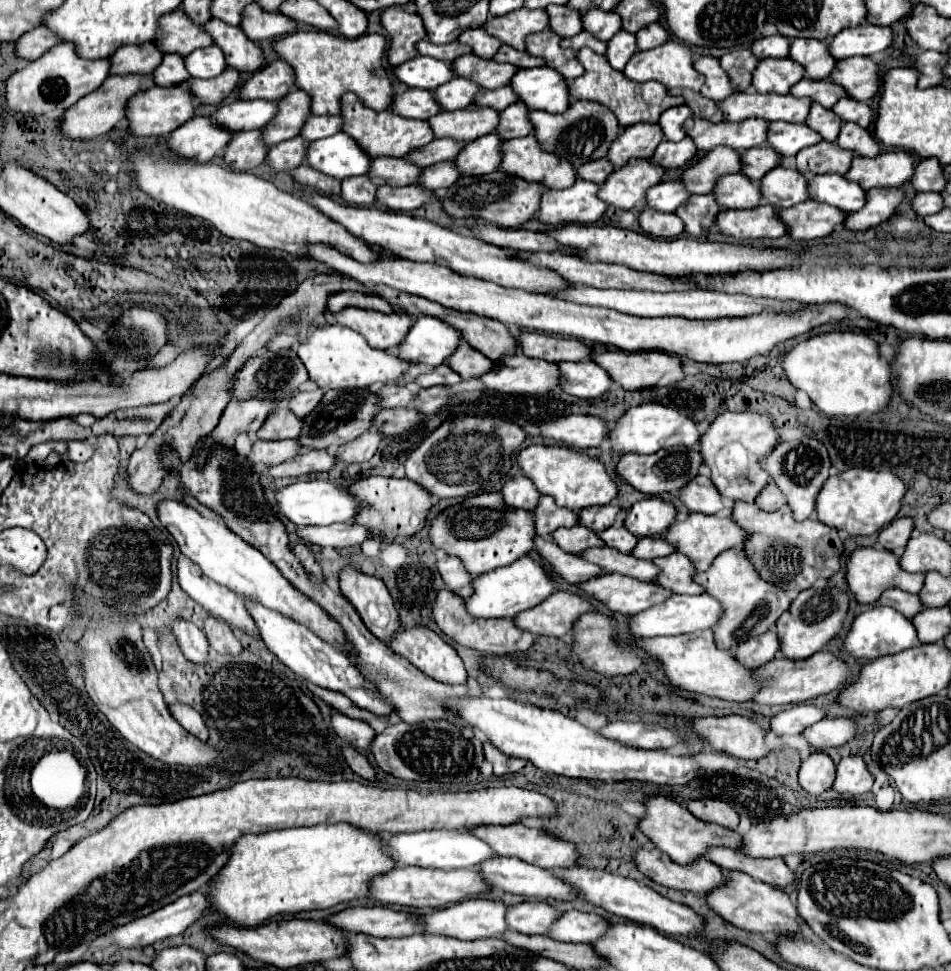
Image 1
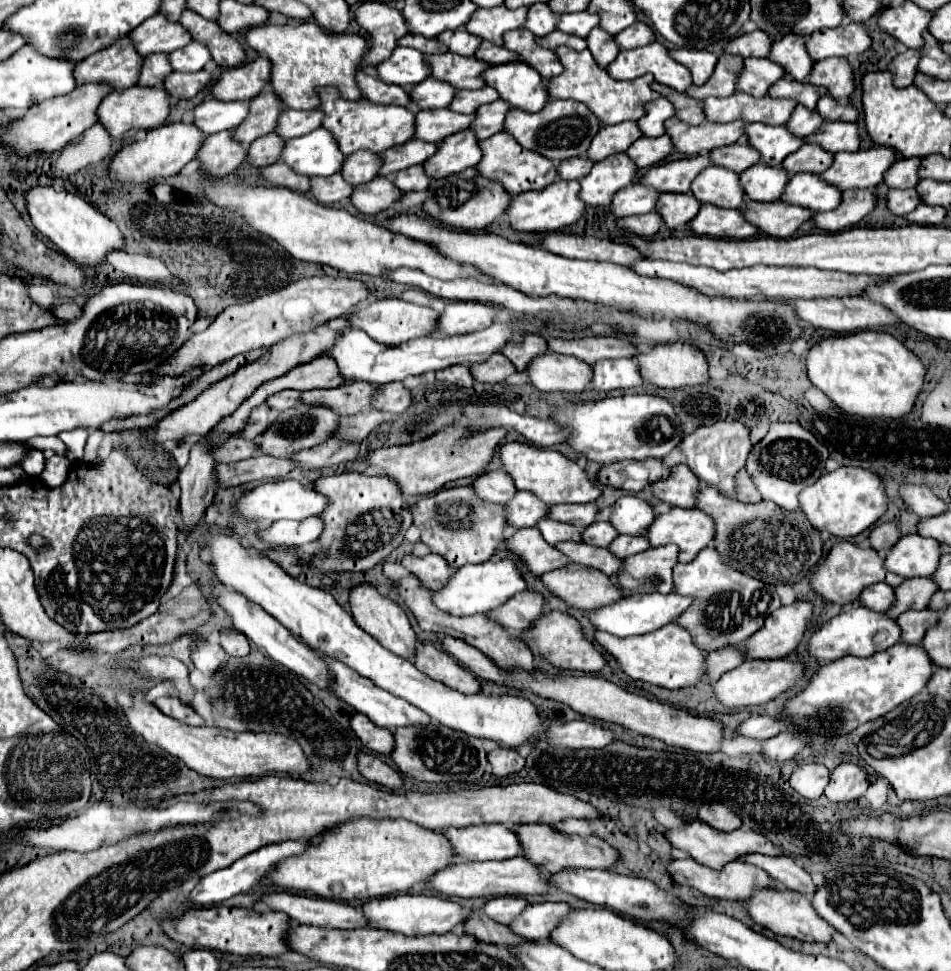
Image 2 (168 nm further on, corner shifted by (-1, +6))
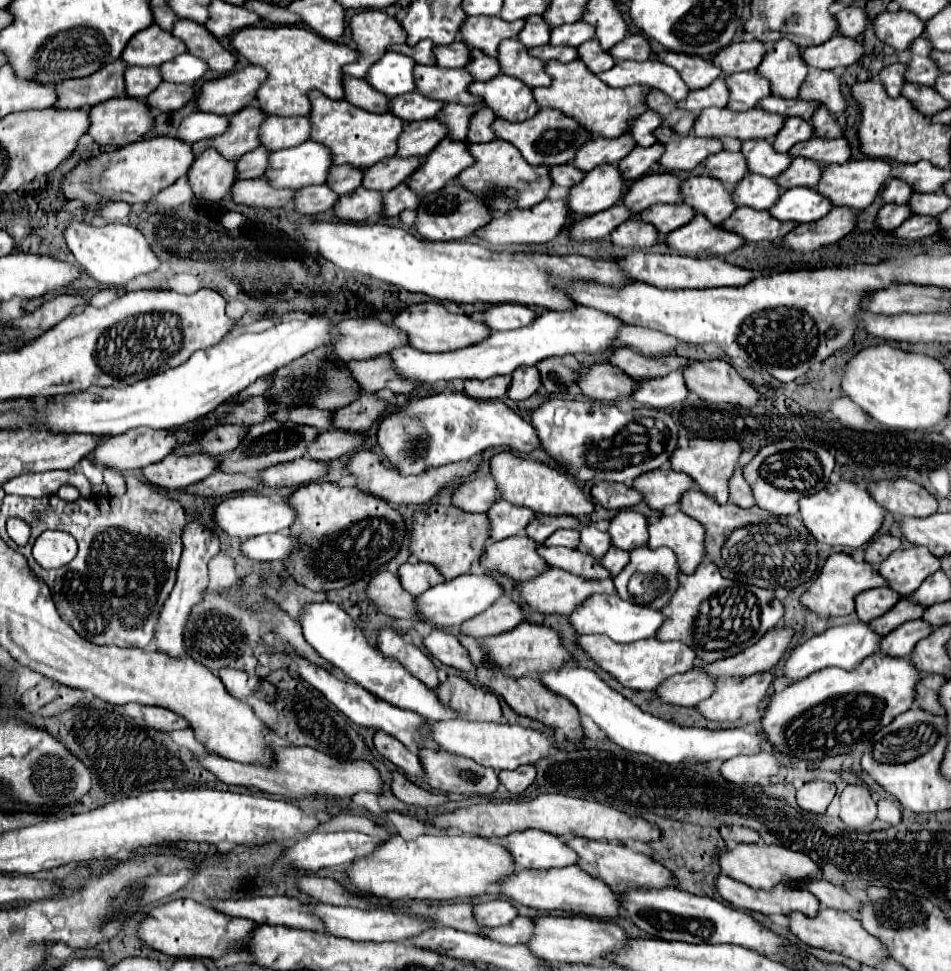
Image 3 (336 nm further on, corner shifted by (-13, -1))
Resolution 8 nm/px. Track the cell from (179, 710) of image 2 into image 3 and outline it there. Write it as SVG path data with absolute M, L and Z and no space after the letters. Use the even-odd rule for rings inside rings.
M144 707L144 717L146 717L146 723L150 723L150 727L160 729L160 731L174 731L174 729L190 727L190 723L186 719L182 719L180 715L176 715L170 709L162 709L162 707Z

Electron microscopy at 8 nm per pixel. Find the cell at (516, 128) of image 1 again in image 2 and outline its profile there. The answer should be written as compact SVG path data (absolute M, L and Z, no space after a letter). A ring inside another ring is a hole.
M494 100L492 104L486 104L476 110L478 120L474 120L474 128L470 128L478 140L490 138L496 132L504 130L504 116L510 110L510 106L504 100Z

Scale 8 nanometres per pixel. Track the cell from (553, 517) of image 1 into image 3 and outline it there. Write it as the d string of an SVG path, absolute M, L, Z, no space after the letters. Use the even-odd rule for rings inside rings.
M498 501L494 503L494 507L490 507L488 517L492 523L494 541L500 541L512 535L522 535L528 523L536 517L536 513L528 507L518 507L508 501Z

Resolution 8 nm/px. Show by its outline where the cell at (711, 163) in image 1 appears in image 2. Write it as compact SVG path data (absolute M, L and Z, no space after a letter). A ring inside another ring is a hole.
M708 154L694 156L694 158L682 158L668 164L656 164L652 166L638 182L646 184L648 188L658 188L658 192L674 192L684 194L690 190L692 180L698 176L700 170L710 166Z

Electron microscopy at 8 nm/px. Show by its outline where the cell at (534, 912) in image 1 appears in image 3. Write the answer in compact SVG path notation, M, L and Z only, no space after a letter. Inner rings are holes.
M494 899L488 903L474 905L474 917L484 927L500 927L506 923L512 923L518 917L516 907L506 899Z

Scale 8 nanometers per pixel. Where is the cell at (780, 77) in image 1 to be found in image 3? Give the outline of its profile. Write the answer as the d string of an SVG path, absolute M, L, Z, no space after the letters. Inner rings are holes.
M744 71L730 75L730 103L728 107L734 107L734 111L746 111L752 109L772 93L772 85L766 77L762 77L758 71Z

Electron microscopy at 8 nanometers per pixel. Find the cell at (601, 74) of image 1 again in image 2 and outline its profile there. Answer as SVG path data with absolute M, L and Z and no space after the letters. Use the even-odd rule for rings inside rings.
M562 46L562 48L556 48L554 52L556 52L558 60L562 60L564 72L560 76L548 80L550 100L572 98L576 102L584 102L590 108L590 112L594 112L594 116L598 116L600 124L604 124L604 126L620 124L624 120L640 120L644 116L644 104L660 96L658 92L654 92L650 88L650 82L654 80L650 74L644 74L644 76L628 80L628 82L620 82L620 80L612 80L608 76L608 72L594 62L594 58L588 50L576 52L572 48Z

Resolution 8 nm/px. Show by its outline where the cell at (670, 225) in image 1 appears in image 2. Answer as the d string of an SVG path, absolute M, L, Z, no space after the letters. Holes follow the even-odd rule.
M648 212L642 216L628 216L628 218L620 218L618 220L618 228L636 234L636 236L654 236L660 228L664 226L660 214L656 212Z

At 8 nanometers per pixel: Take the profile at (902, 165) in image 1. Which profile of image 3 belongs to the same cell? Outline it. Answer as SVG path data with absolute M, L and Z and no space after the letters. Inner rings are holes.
M850 159L842 165L826 165L822 179L816 185L816 191L828 197L834 205L848 205L860 211L866 209L876 199L884 183L890 179L890 169L892 169L890 163L884 159L858 159L858 161Z

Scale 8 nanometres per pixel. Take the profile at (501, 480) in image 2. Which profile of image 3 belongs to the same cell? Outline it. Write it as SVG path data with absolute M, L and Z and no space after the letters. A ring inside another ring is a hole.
M476 477L474 481L466 481L462 483L454 493L452 493L452 503L456 507L462 507L464 511L468 513L486 513L496 501L500 499L500 493L498 493L498 485L492 477Z

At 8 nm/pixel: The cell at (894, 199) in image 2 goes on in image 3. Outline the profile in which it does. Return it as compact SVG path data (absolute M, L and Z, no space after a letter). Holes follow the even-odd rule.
M904 203L904 205L884 205L878 211L878 227L884 229L884 231L894 231L910 215L912 215L912 209L910 209L908 203Z

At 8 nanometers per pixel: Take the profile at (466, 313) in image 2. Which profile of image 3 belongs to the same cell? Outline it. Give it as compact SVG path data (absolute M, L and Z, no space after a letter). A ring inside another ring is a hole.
M496 303L486 307L484 311L484 325L490 331L506 331L506 329L518 329L526 323L536 319L536 311L518 303Z

